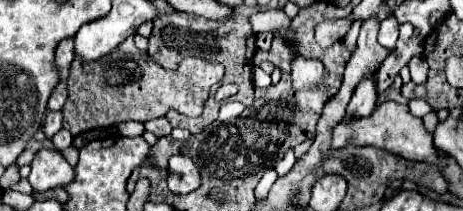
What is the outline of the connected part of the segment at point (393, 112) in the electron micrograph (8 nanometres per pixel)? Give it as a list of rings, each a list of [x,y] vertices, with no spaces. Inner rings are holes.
[[[385,101],[379,107],[375,107],[373,115],[365,119],[351,119],[349,123],[339,123],[333,129],[333,139],[331,139],[331,149],[341,149],[347,145],[357,145],[357,147],[385,147],[387,151],[401,155],[405,159],[421,159],[421,161],[435,161],[437,159],[437,149],[433,145],[431,133],[425,131],[423,121],[413,117],[409,113],[407,105],[399,105],[395,101]]]

